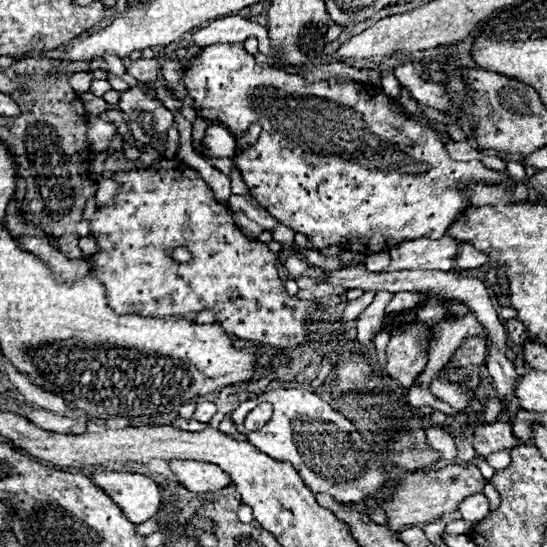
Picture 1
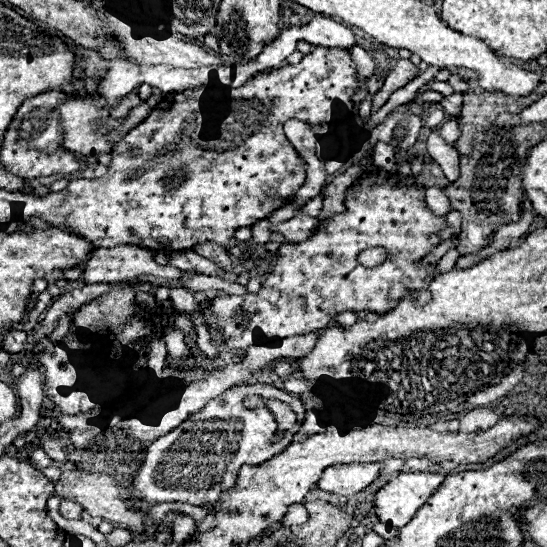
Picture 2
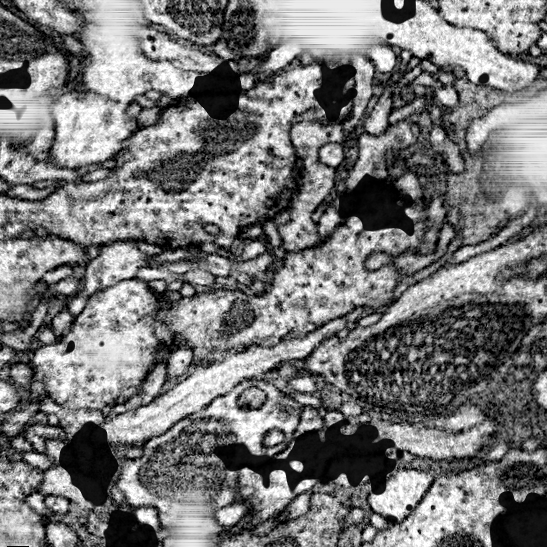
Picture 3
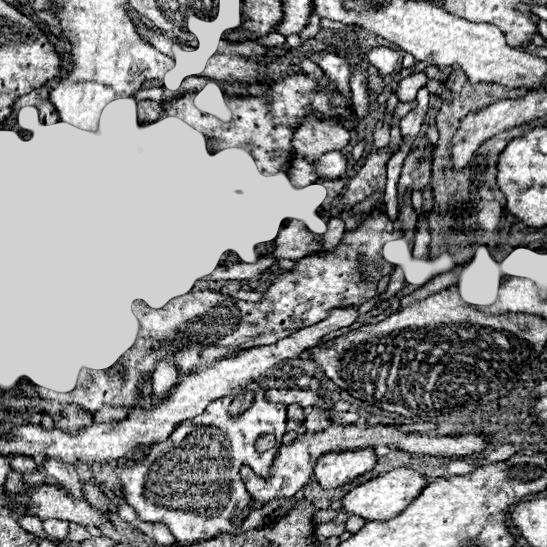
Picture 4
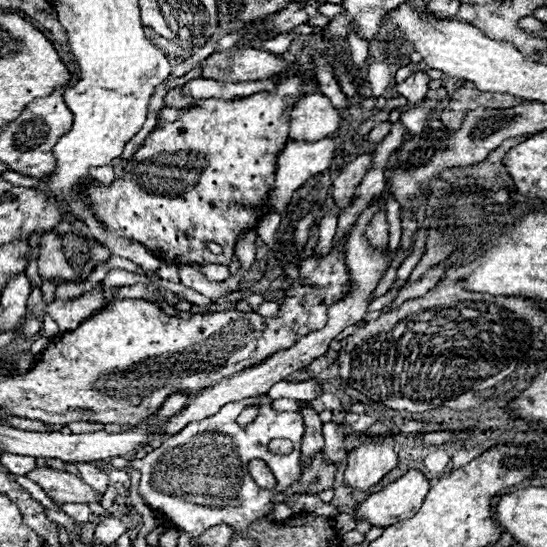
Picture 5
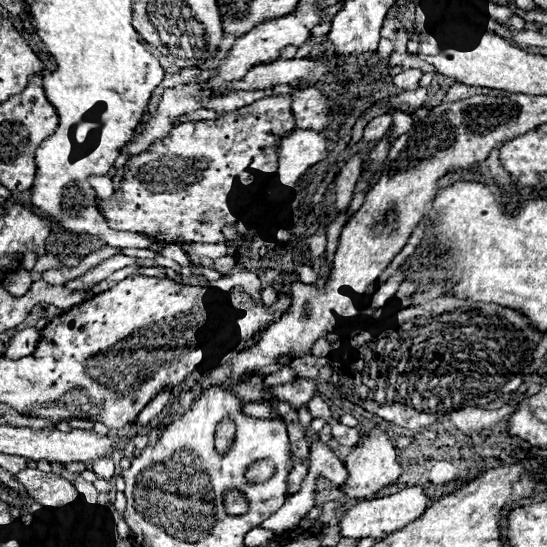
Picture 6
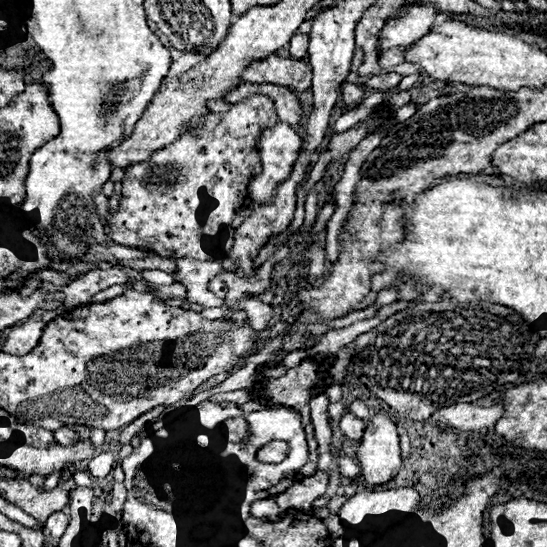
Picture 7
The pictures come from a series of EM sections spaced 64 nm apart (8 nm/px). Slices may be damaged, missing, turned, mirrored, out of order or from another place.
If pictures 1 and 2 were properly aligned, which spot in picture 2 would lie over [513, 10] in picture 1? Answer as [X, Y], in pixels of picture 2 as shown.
[43, 26]

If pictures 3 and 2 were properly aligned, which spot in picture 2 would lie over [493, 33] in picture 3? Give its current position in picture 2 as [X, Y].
[501, 39]

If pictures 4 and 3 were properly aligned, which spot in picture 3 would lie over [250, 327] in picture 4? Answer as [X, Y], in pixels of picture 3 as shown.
[260, 327]

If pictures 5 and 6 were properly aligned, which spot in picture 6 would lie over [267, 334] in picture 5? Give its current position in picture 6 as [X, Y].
[257, 313]

